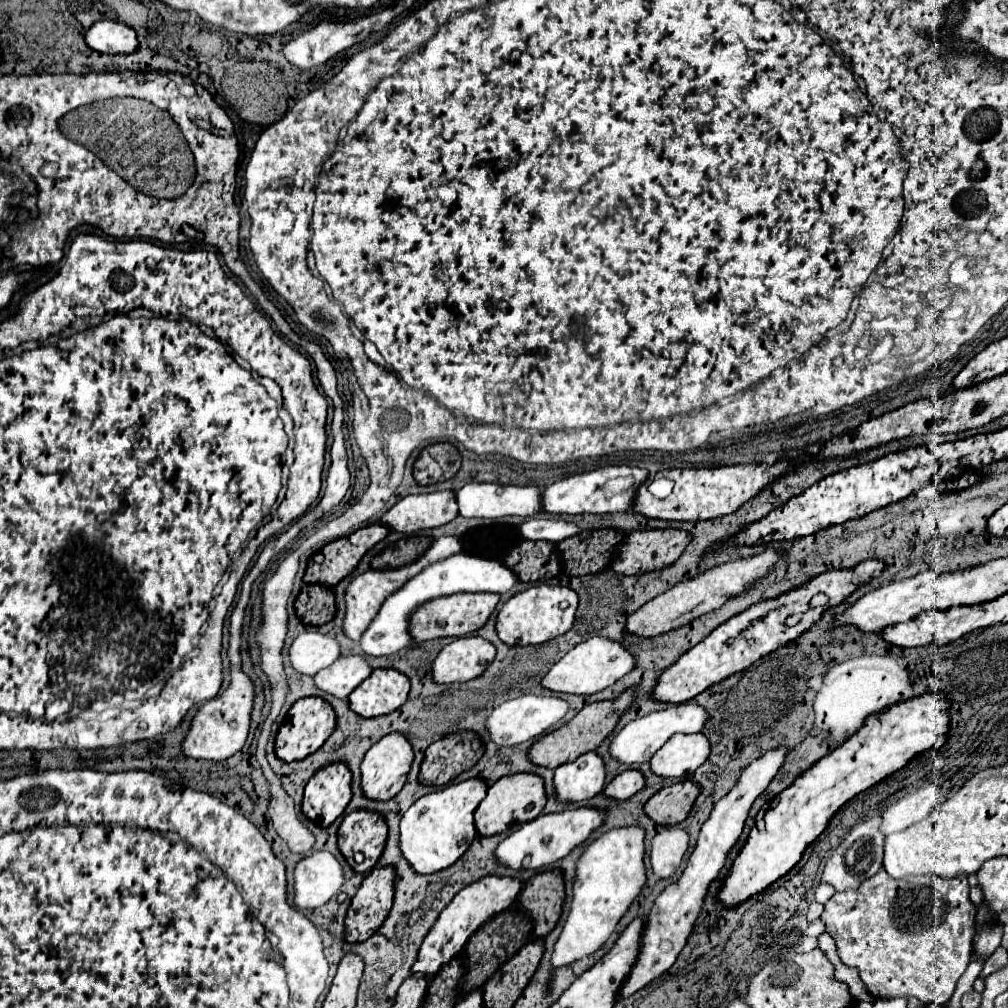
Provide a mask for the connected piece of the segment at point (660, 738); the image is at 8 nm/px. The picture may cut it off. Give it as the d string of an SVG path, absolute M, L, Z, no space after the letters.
M681 703L681 705L669 705L667 709L649 713L641 719L635 719L627 723L611 741L609 751L613 757L617 757L623 763L643 763L649 761L661 747L667 743L675 733L701 733L703 727L709 721L709 711L697 703Z

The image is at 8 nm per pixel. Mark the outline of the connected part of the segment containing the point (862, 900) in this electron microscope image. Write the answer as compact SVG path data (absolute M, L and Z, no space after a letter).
M883 867L879 869L879 873L875 873L873 877L861 881L861 887L857 889L849 889L849 891L839 891L835 893L827 903L825 903L825 911L821 915L821 919L827 925L827 933L835 939L837 945L837 953L841 957L841 961L847 967L857 967L859 969L859 977L865 983L867 991L879 999L879 997L917 997L921 1003L933 1003L933 1005L945 1005L949 1003L955 985L959 981L959 977L965 973L969 961L971 961L971 953L973 953L973 937L975 937L975 915L977 915L977 907L975 903L969 899L969 881L965 875L953 877L953 879L943 879L937 875L913 875L913 877L905 877L905 879L893 879Z

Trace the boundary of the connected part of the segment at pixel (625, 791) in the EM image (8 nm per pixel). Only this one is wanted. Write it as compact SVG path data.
M629 769L623 771L621 775L617 775L607 787L605 787L605 795L613 797L613 799L629 799L631 795L635 795L641 787L645 785L645 777L641 771Z

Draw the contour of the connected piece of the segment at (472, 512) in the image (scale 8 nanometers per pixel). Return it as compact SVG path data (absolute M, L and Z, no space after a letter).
M467 483L457 491L459 515L497 519L505 515L531 517L541 513L541 489L535 485L497 485L497 483Z

